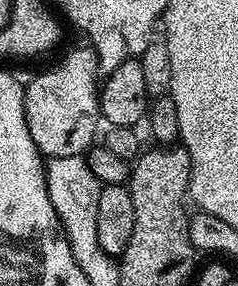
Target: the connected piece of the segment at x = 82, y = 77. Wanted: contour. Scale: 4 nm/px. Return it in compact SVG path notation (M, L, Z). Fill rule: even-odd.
M83 45L68 52L55 67L25 84L24 113L34 144L47 160L85 156L95 146L94 134L100 124L100 72L94 48Z

